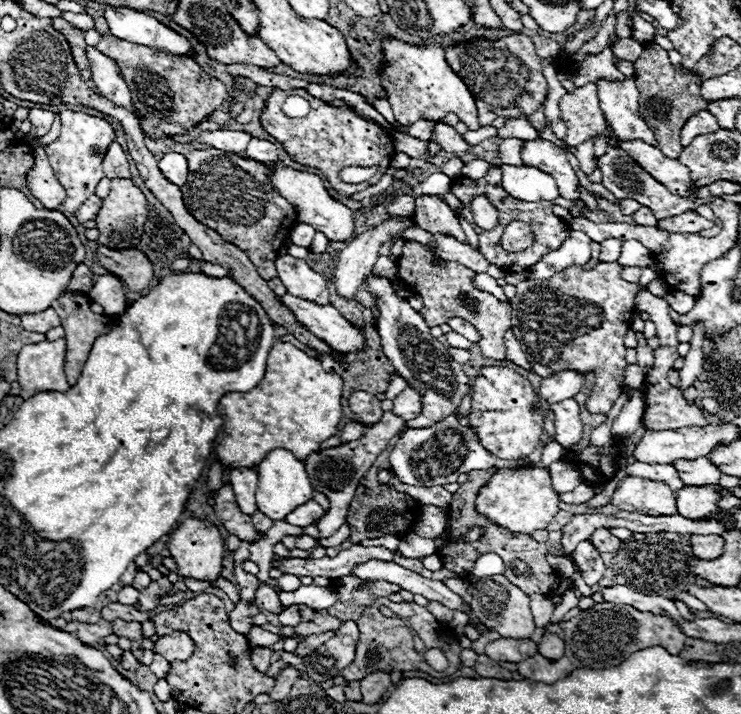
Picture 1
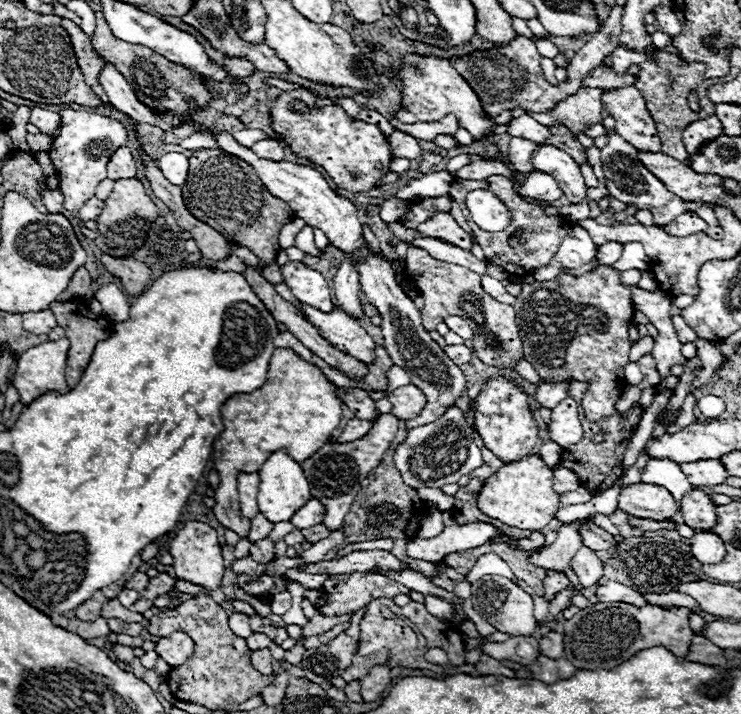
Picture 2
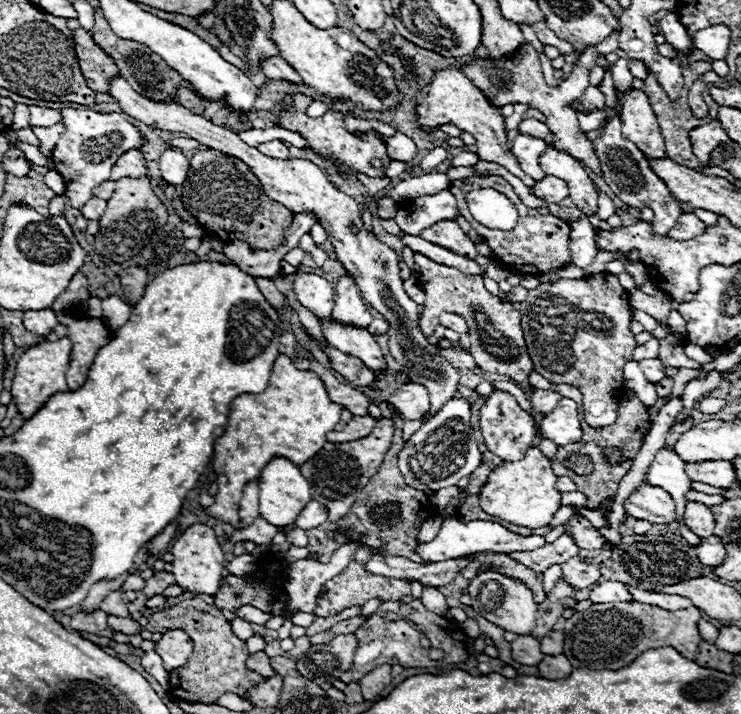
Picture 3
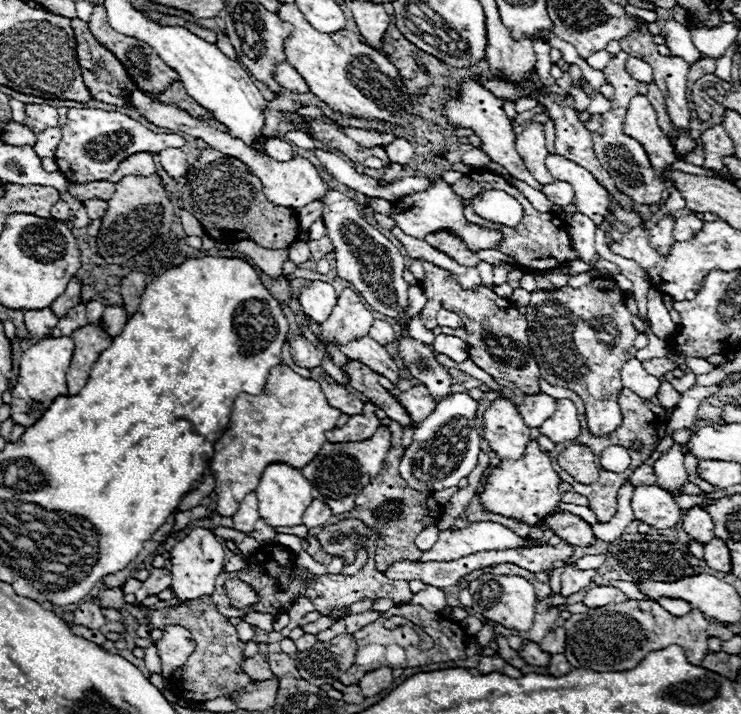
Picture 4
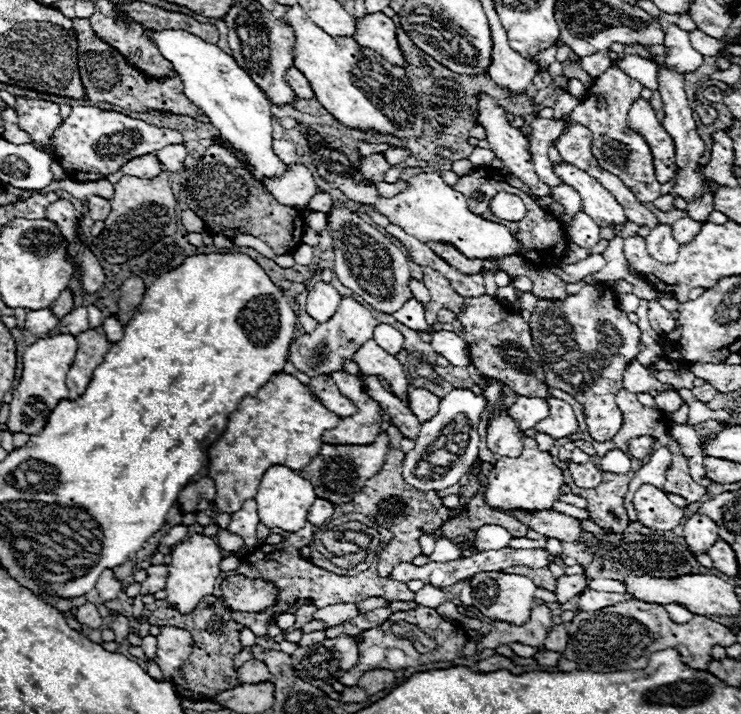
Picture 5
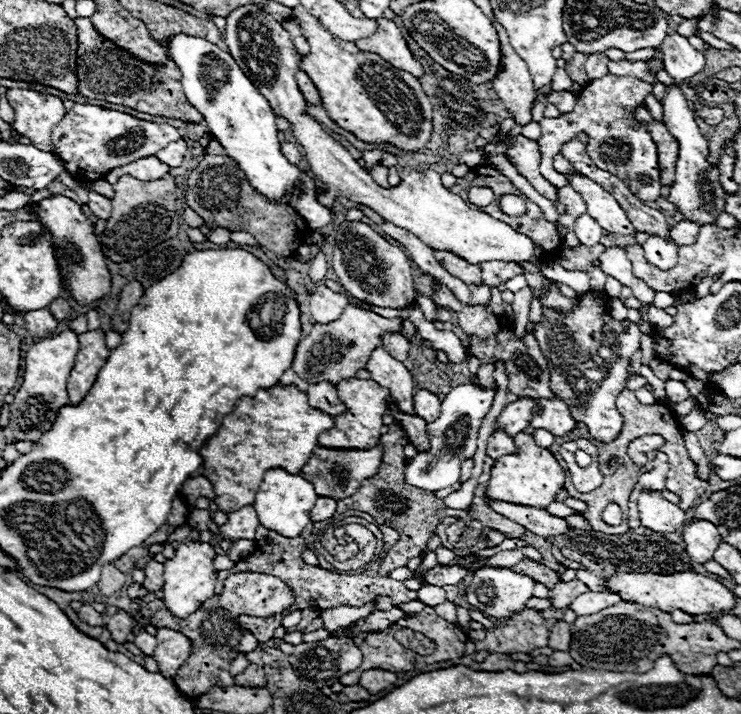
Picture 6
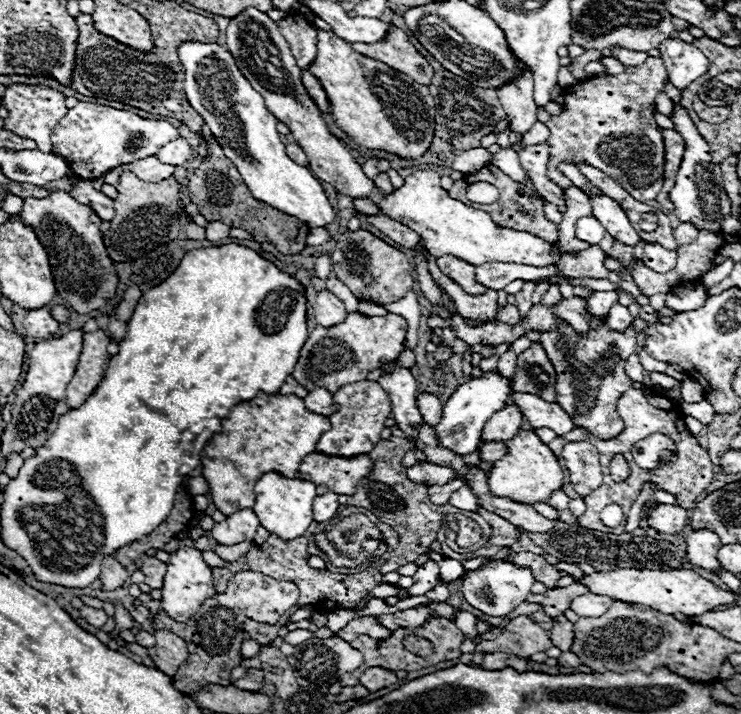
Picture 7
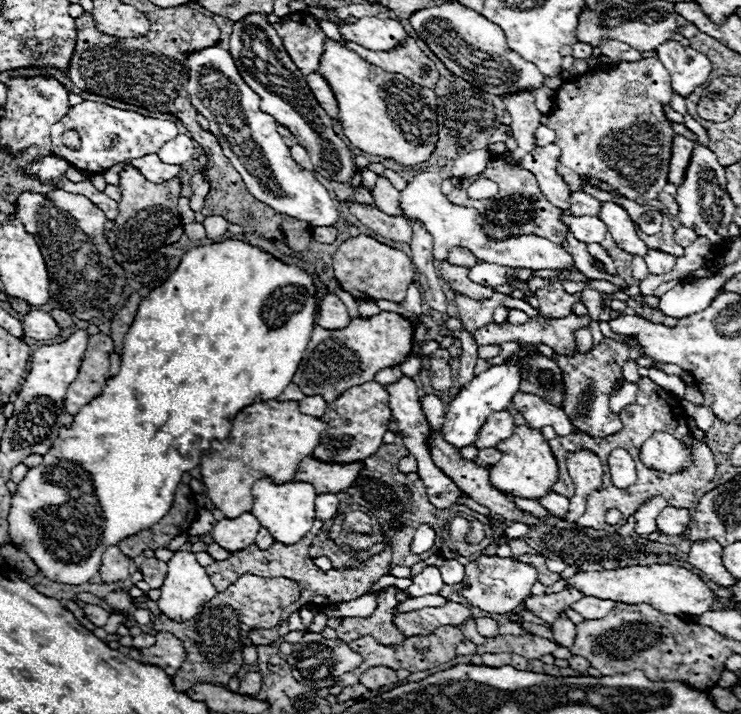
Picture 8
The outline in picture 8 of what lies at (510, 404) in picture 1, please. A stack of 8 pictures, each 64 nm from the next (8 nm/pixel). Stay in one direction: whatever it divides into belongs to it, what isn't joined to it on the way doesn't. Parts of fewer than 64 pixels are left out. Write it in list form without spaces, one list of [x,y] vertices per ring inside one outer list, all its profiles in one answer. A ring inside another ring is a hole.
[[[490,448],[490,450],[478,450],[478,456],[476,456],[474,464],[482,466],[482,468],[488,468],[488,466],[492,466],[494,462],[498,462],[500,456],[502,456],[502,454],[500,454],[500,450],[496,450],[496,448]]]

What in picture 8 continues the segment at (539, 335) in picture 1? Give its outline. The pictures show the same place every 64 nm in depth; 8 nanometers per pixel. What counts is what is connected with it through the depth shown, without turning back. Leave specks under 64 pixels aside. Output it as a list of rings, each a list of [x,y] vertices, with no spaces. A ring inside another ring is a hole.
[[[606,338],[600,346],[592,348],[590,354],[576,354],[574,358],[558,356],[558,366],[562,366],[564,372],[564,384],[566,384],[566,400],[564,410],[572,420],[572,426],[578,432],[588,434],[590,438],[602,438],[618,432],[622,428],[622,422],[616,414],[610,412],[608,398],[614,392],[616,378],[622,378],[622,364],[628,360],[630,346],[624,342],[616,342]]]

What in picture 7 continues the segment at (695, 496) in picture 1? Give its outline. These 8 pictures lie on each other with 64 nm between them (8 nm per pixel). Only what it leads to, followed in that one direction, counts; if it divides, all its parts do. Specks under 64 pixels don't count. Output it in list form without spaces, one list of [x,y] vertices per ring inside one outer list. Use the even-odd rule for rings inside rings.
[[[710,530],[700,532],[686,532],[686,544],[688,544],[688,562],[694,566],[700,566],[708,572],[720,570],[720,562],[716,560],[716,554],[720,550],[720,538]]]

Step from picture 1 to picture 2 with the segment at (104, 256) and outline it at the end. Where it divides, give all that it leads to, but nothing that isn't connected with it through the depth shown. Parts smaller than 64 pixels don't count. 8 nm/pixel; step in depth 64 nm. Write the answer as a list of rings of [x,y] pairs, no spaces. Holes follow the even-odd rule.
[[[102,254],[100,262],[110,274],[120,278],[128,296],[140,296],[150,284],[150,268],[144,262],[134,258],[110,258],[108,254]]]

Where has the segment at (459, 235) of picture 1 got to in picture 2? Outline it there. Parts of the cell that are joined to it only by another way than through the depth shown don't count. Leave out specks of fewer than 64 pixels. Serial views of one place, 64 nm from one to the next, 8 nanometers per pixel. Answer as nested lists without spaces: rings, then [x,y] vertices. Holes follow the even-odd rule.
[[[436,214],[430,222],[422,222],[420,234],[424,238],[440,238],[442,242],[458,246],[466,252],[472,250],[470,236],[456,224],[456,220],[450,214]]]

